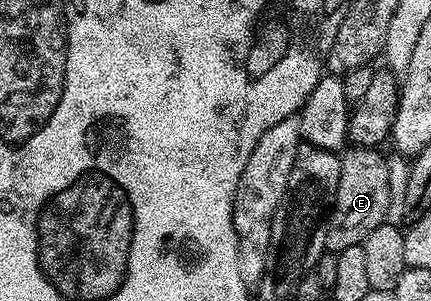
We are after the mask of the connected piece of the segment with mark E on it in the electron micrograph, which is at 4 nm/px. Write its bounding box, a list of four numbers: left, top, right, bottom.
[325,148,391,252]

